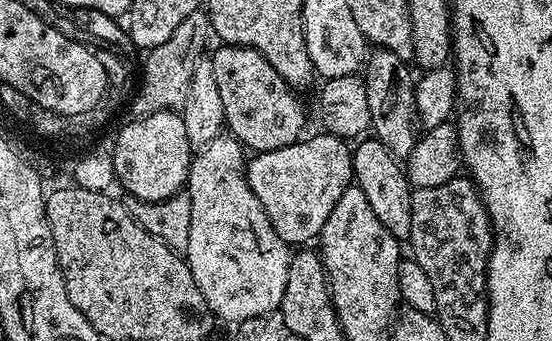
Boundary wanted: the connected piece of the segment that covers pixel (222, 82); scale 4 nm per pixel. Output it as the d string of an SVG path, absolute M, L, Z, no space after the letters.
M221 43L218 46L211 53L213 82L215 87L219 87L219 99L223 99L228 132L254 154L275 151L302 140L306 132L305 109L293 86L286 83L283 75L279 75L279 71L275 71L259 51L242 45Z

